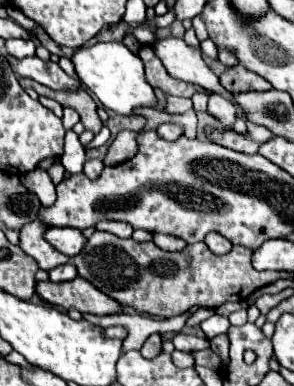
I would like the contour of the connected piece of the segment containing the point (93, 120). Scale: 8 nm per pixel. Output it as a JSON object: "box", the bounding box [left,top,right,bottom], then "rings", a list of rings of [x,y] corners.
{"box":[20,78,104,134],"rings":[[[28,78],[20,80],[22,88],[34,88],[40,96],[48,96],[56,102],[60,102],[62,106],[70,106],[80,114],[80,122],[84,124],[86,130],[92,130],[94,134],[100,132],[100,128],[104,126],[102,120],[96,114],[96,104],[92,100],[92,96],[86,90],[76,90],[76,92],[66,92],[66,90],[48,90],[46,86],[40,86],[38,82],[32,82]]]}

